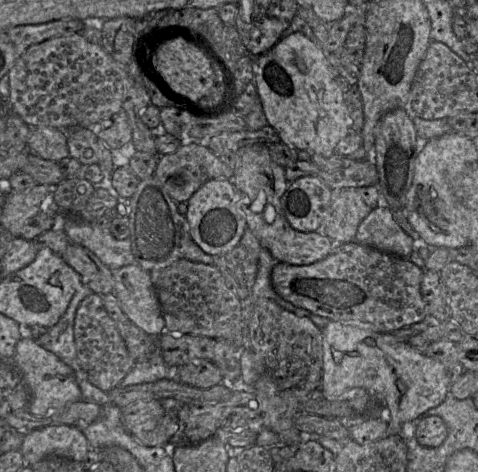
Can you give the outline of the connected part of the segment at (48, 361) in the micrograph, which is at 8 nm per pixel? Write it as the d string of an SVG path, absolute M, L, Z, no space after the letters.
M22 337L16 344L13 363L23 376L29 391L28 411L35 416L45 416L60 409L67 403L81 400L80 388L73 370L57 355L37 344L34 340Z

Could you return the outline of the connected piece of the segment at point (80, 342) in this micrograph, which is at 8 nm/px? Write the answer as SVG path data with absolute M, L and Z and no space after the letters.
M99 294L88 295L77 308L74 319L74 342L78 362L86 372L88 381L102 391L108 392L117 387L135 365Z

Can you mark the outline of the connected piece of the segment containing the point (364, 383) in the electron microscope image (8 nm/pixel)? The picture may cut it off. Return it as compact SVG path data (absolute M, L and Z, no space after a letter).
M330 321L322 329L322 376L320 389L330 401L338 401L343 393L353 389L364 389L372 398L384 404L383 416L388 424L386 435L399 434L402 426L417 421L428 410L440 405L450 390L447 368L437 359L420 352L407 341L396 339L392 333L376 332L366 325L355 325Z

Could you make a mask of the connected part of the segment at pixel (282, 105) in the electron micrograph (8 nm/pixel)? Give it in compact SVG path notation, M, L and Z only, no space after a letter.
M300 32L280 39L268 52L253 60L257 97L268 125L276 130L279 141L289 148L305 150L310 154L330 157L338 142L350 132L350 117L344 102L344 93L332 77L326 53L319 42L312 42Z

